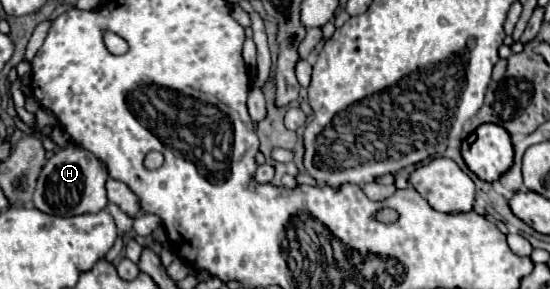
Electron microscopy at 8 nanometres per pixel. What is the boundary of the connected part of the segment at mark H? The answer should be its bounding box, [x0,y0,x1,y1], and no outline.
[33,146,107,216]

